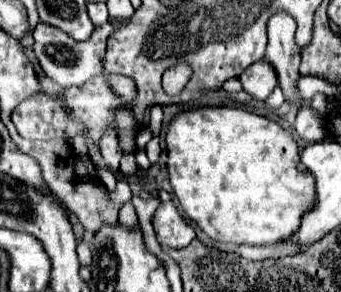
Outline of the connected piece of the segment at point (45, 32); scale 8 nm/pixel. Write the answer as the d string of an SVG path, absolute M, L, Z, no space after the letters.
M38 23L36 31L34 31L34 53L42 67L42 73L46 77L50 77L54 83L58 83L60 87L80 85L84 81L88 81L90 77L104 73L102 59L104 59L104 51L106 51L106 39L110 33L112 33L112 27L108 23L104 23L92 31L88 41L76 43L64 31L60 31L52 25L46 25L46 23Z

